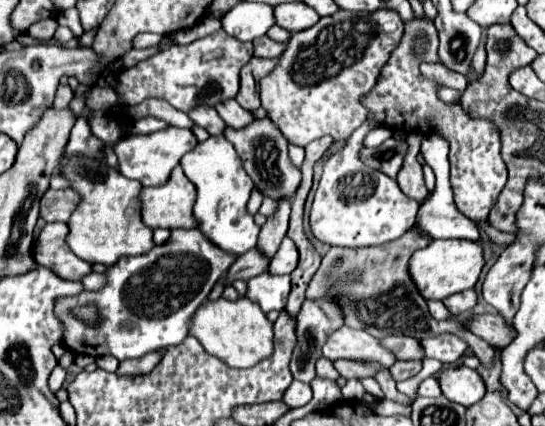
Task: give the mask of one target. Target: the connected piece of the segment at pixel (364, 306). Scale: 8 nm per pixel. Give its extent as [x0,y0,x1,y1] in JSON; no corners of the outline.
[307,227,495,365]

